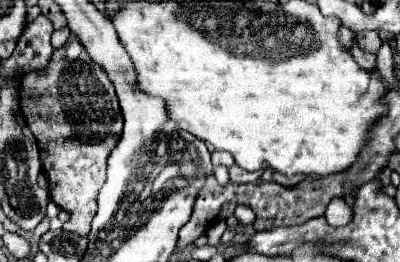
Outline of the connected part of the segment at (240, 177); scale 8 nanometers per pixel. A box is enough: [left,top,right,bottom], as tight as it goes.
[229,165,263,183]

